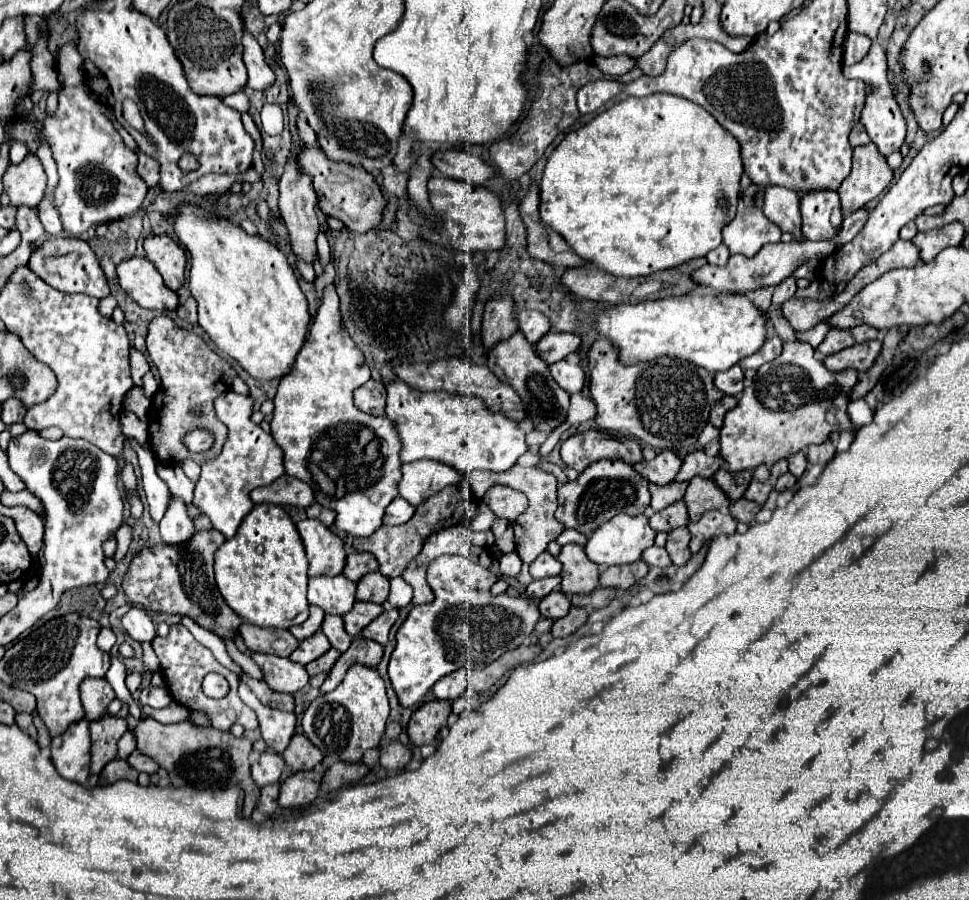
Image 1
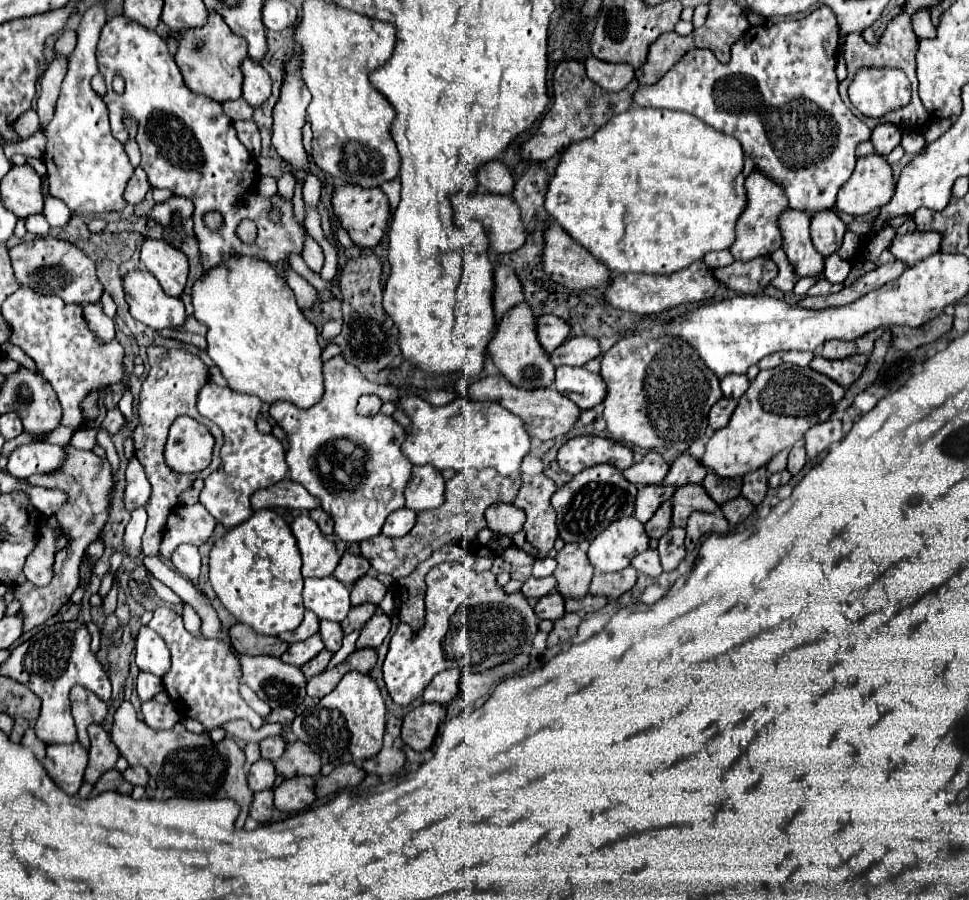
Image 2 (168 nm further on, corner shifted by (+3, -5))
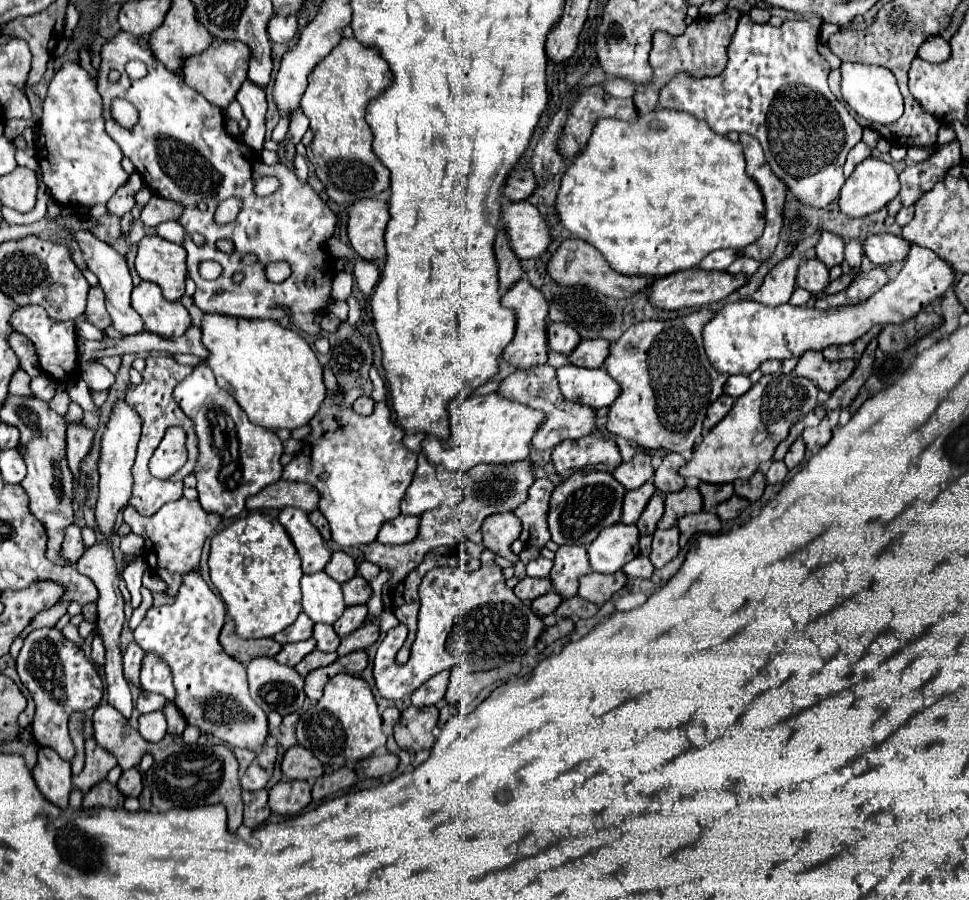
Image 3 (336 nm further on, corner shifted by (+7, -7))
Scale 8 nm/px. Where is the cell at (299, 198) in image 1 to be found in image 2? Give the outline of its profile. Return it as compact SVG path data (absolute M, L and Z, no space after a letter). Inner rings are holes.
M293 57L287 61L287 75L281 87L281 97L273 109L273 147L277 149L279 157L291 165L293 179L299 183L305 183L305 177L309 173L309 155L301 143L301 129L305 125L305 115L307 115L307 105L311 101L311 93L307 91L307 87L303 85L303 81L299 79L295 71L297 71L297 61Z

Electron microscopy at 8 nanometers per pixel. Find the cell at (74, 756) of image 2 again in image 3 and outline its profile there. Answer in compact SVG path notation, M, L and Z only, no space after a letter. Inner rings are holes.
M41 747L37 753L37 765L33 767L33 779L39 787L39 791L45 795L47 801L51 801L59 809L67 809L69 805L69 793L71 793L71 765L63 761L53 749Z

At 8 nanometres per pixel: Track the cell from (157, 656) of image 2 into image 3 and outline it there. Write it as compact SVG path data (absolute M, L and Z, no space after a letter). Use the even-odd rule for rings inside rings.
M145 653L143 667L141 667L141 685L149 693L163 695L169 703L175 703L175 687L171 681L171 671L167 663L159 661L153 653Z

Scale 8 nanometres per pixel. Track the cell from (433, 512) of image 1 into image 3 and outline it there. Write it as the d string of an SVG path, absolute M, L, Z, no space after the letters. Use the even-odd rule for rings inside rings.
M531 459L503 463L503 465L477 465L459 475L455 475L453 471L445 473L443 487L445 487L445 491L449 491L449 499L445 499L437 509L423 513L423 521L419 525L419 537L415 537L415 541L401 545L401 547L383 545L383 543L373 541L373 543L365 545L365 549L363 549L367 561L379 565L381 569L393 569L391 581L382 588L383 605L391 606L391 591L399 581L403 581L407 577L407 573L411 573L423 561L427 551L441 547L441 545L455 545L457 541L465 539L467 535L479 531L481 523L489 515L515 511L527 499L527 491L533 485L533 481L535 481L535 477L533 477L533 461Z

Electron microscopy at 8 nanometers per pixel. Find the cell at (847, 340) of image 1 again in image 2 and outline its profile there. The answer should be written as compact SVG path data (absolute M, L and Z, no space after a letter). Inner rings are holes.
M827 341L821 347L821 355L825 359L845 359L855 353L857 353L857 347L853 341Z

